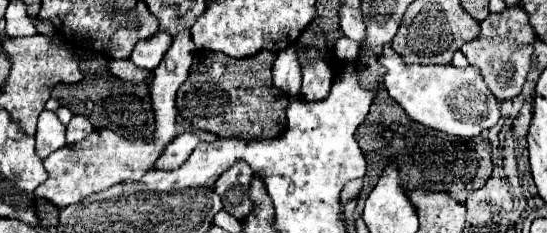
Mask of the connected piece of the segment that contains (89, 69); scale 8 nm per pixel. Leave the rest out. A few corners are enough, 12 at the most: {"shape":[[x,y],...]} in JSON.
{"shape":[[92,54],[78,84],[52,96],[96,130],[154,138],[146,84],[110,76],[108,58]]}

